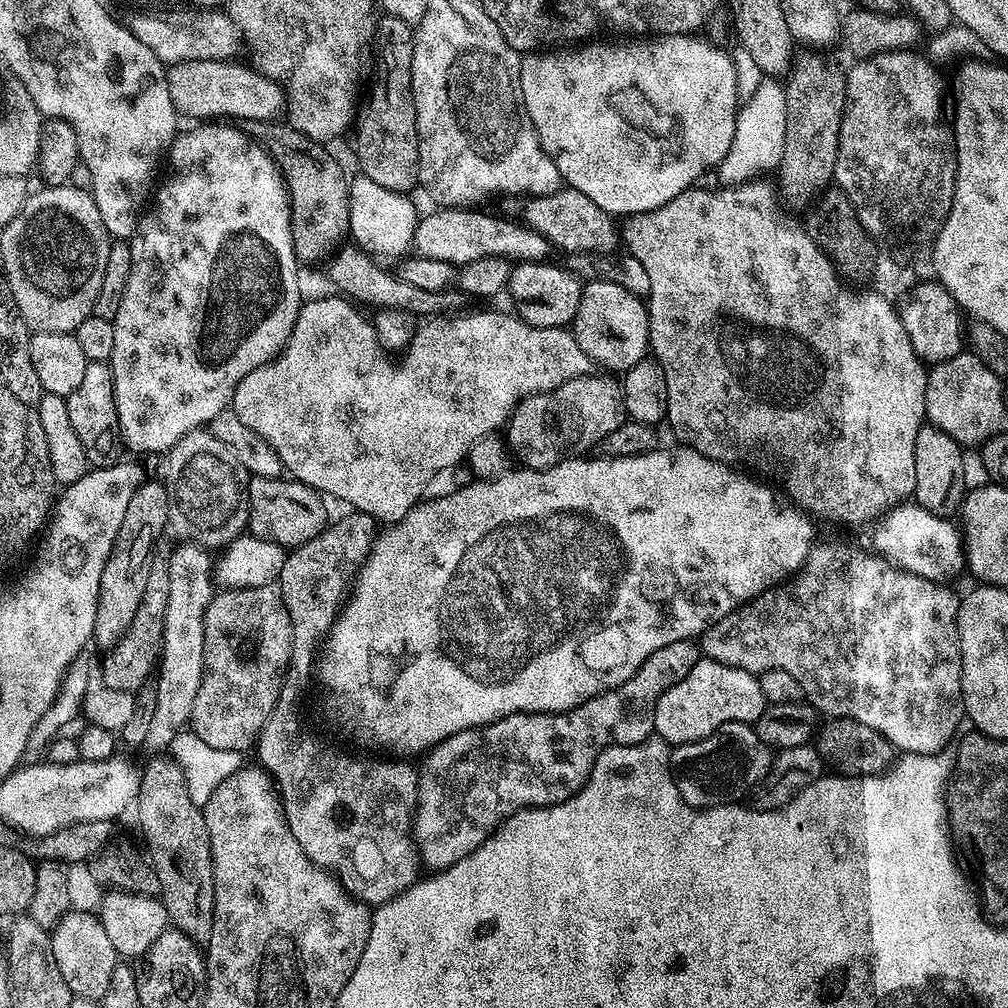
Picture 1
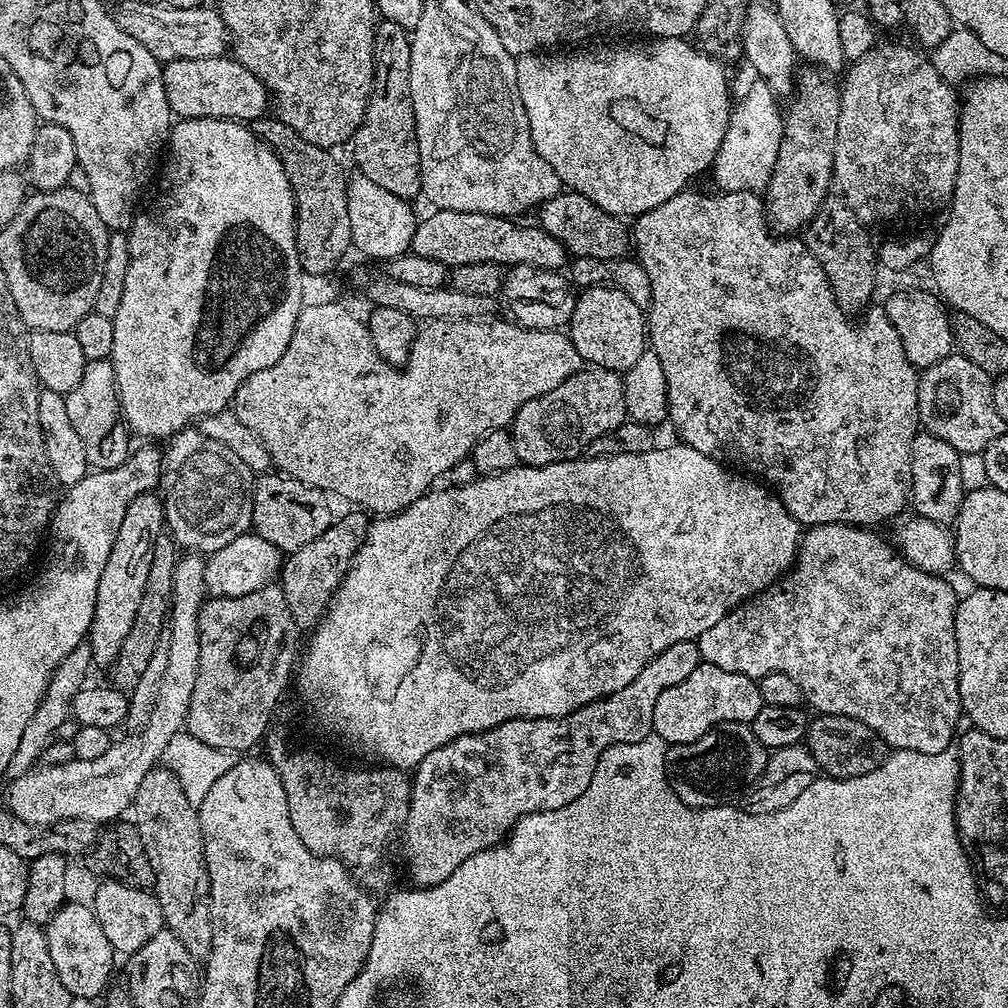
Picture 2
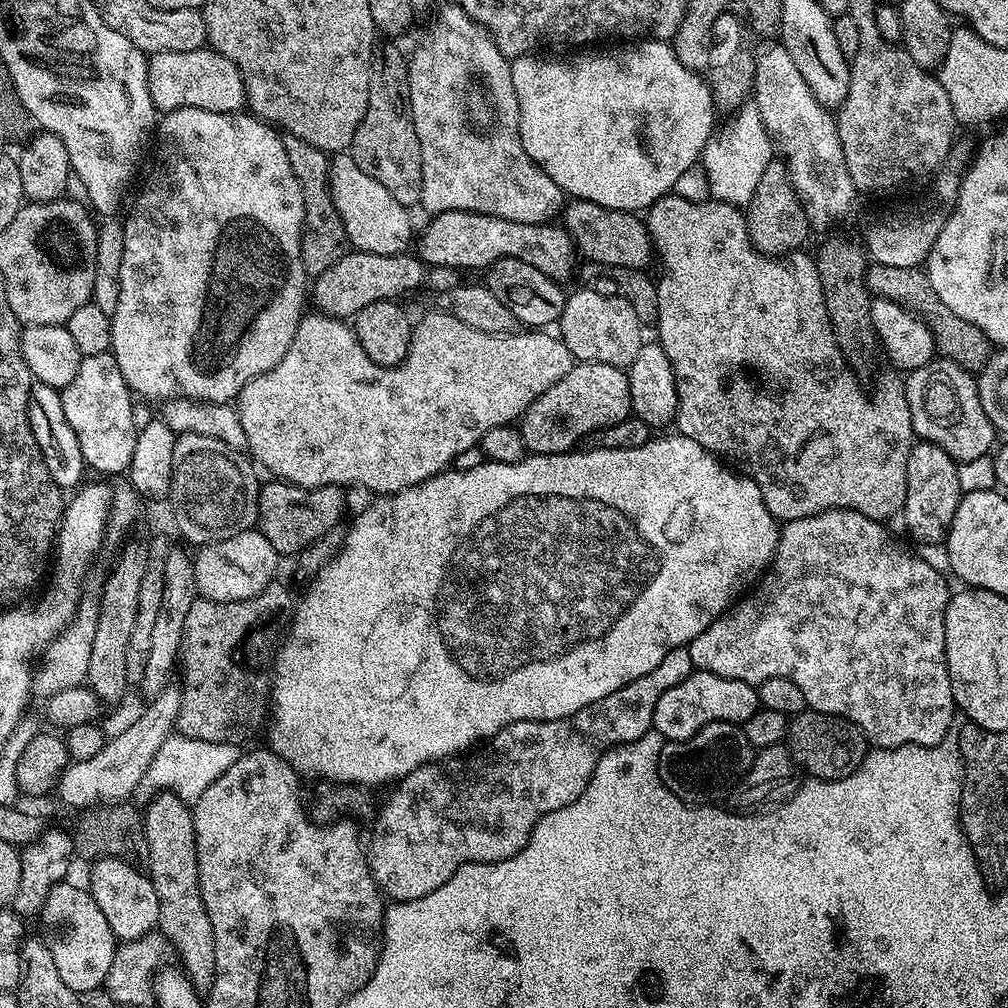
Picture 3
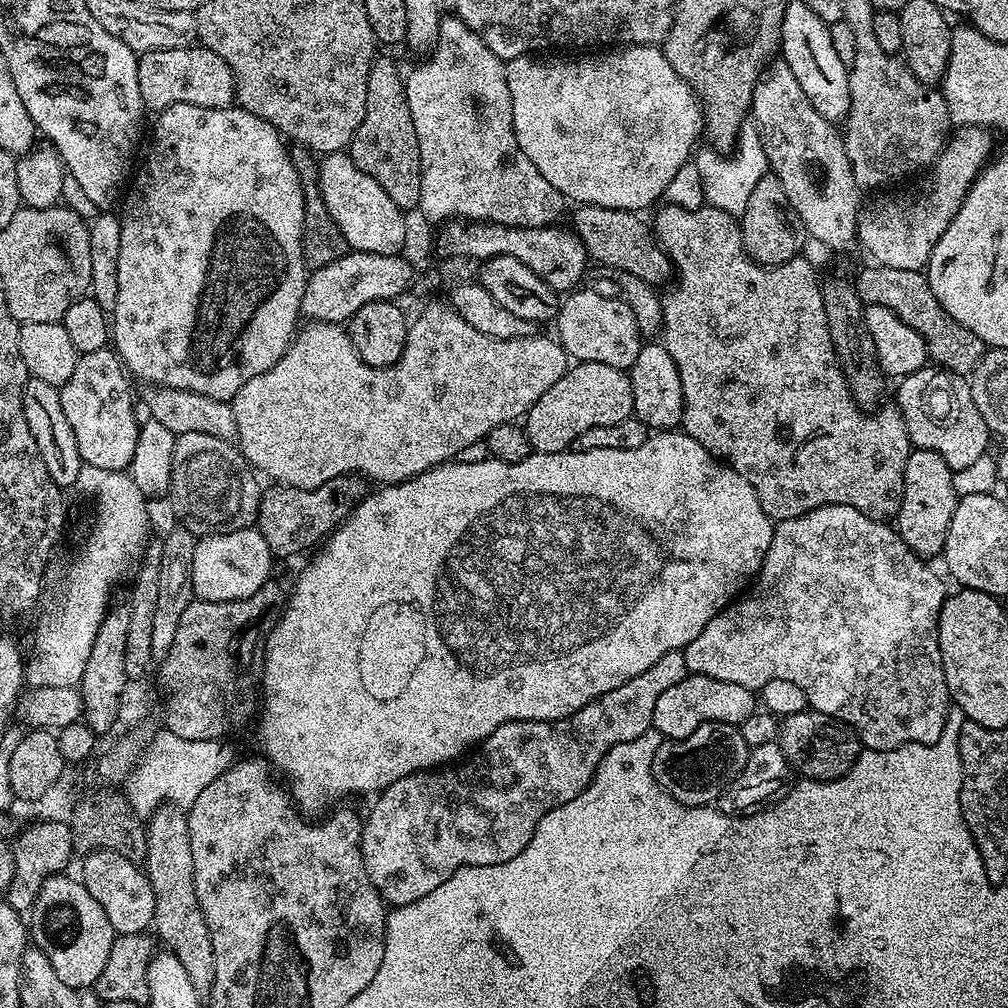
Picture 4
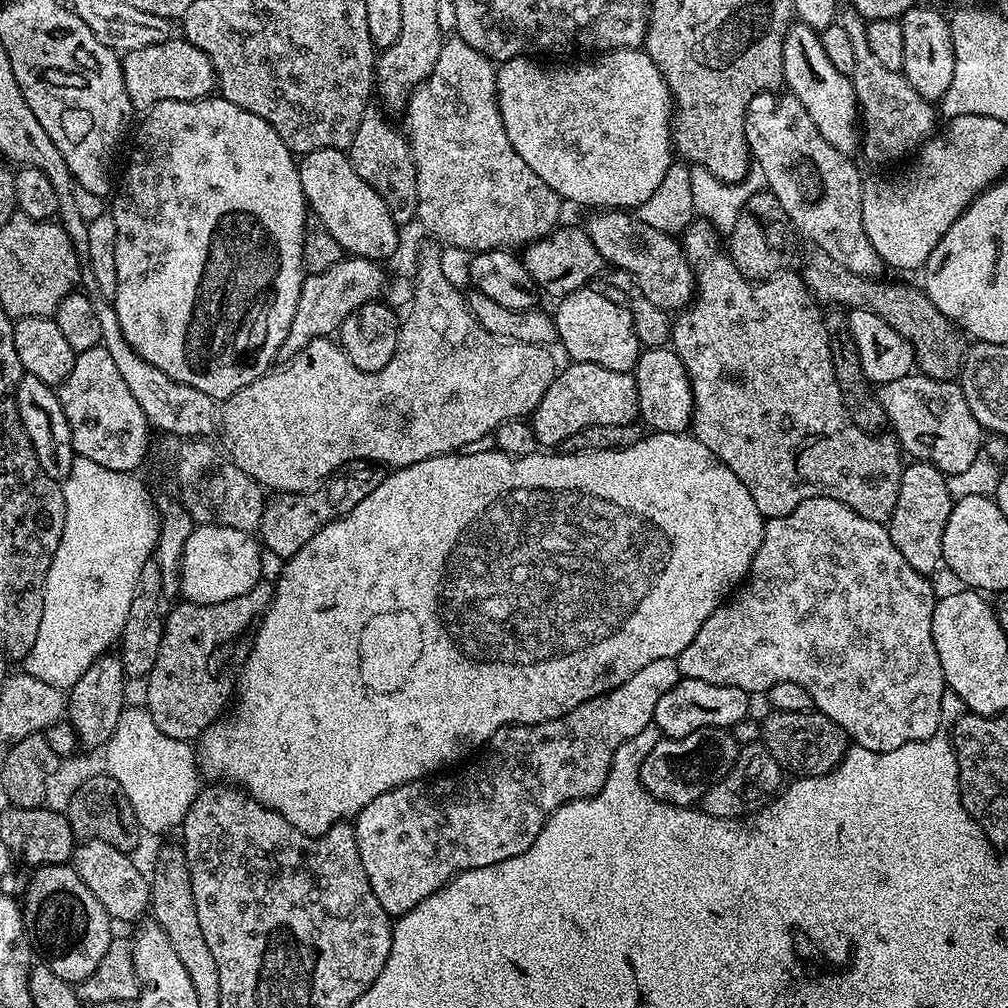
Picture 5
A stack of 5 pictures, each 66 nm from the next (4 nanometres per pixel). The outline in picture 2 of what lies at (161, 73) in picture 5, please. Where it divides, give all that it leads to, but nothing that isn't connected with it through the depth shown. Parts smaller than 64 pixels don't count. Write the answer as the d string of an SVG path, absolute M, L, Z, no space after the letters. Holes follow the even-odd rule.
M227 55L193 60L169 60L163 65L164 90L177 117L218 118L237 122L253 122L270 104L270 93L264 83L246 66Z

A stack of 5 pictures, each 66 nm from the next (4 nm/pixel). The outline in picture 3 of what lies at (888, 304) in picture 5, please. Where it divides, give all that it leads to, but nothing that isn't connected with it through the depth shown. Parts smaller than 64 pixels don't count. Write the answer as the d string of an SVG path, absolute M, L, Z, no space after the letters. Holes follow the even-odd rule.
M871 263L866 271L866 284L870 292L878 298L898 301L925 318L932 336L935 338L937 353L952 360L968 372L976 374L984 368L994 353L994 345L989 336L972 322L966 322L954 310L947 309L930 286L927 273L919 267L882 266Z

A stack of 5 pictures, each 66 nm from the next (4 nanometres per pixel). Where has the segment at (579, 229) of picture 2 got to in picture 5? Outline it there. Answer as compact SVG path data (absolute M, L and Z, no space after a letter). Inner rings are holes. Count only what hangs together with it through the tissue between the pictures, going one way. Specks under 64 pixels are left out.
M600 210L592 216L586 223L586 231L590 242L594 242L594 248L598 254L602 254L605 265L621 268L624 272L629 272L636 279L639 295L650 298L654 306L665 310L683 310L692 303L696 294L696 273L692 271L688 256L684 253L681 241L675 235L654 230L654 226L646 226L639 215L628 210Z

